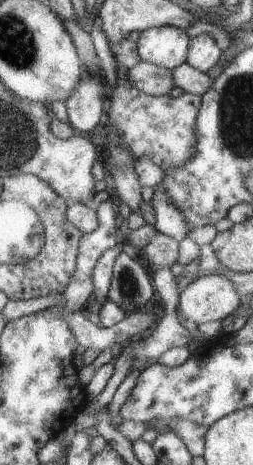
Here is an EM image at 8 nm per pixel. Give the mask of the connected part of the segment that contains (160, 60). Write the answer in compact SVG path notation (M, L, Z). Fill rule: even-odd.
M174 26L153 27L141 31L137 50L145 62L173 70L187 61L189 41L185 29Z

